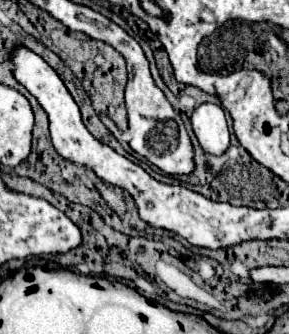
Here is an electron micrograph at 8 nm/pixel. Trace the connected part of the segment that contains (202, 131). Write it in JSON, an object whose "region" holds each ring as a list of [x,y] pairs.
{"region":[[[201,104],[191,116],[191,124],[193,124],[195,136],[199,138],[205,152],[219,156],[227,150],[229,130],[227,130],[225,112],[221,106]]]}

